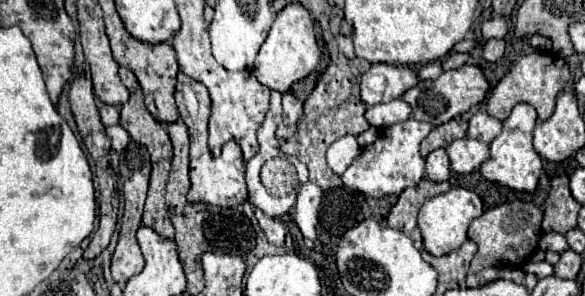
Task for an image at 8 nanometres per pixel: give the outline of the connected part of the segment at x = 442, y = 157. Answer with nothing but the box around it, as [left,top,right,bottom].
[425,149,451,183]

